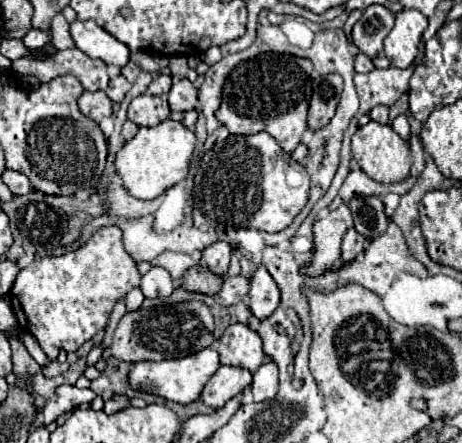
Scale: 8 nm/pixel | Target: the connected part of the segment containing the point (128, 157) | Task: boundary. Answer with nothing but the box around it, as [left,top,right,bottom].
[115,119,195,199]

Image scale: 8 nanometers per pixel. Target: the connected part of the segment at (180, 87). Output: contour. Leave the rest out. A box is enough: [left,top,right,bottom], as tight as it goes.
[169,79,197,111]

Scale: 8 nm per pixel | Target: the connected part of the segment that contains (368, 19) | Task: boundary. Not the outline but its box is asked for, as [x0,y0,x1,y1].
[351,5,395,59]

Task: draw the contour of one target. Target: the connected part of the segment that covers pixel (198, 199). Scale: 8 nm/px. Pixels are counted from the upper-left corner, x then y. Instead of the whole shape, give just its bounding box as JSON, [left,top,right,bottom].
[193,131,309,233]

